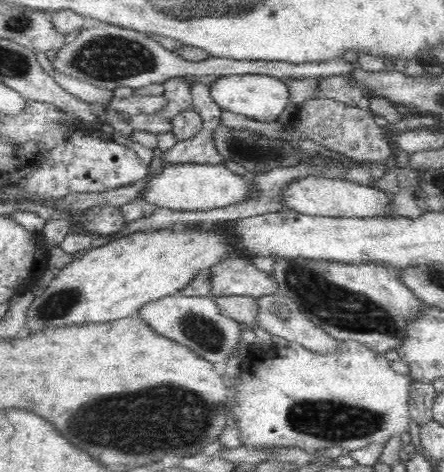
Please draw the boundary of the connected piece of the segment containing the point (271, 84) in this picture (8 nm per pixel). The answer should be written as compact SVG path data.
M221 76L211 87L213 100L231 114L246 116L259 121L273 121L291 104L291 88L281 78L271 76Z

